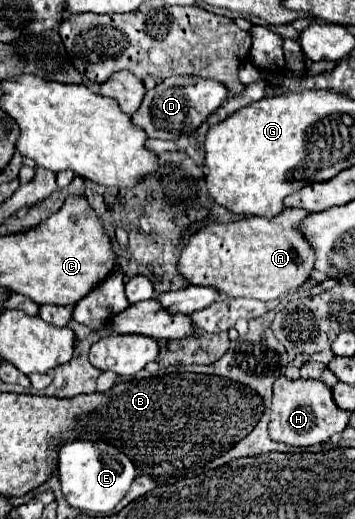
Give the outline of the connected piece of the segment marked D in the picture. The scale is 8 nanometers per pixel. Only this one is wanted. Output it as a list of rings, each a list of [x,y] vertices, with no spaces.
[[[170,76],[164,82],[156,84],[154,90],[144,94],[140,108],[132,116],[132,124],[142,128],[148,138],[176,140],[180,136],[192,134],[200,122],[216,110],[226,98],[226,86],[212,78],[192,78],[192,76]]]

